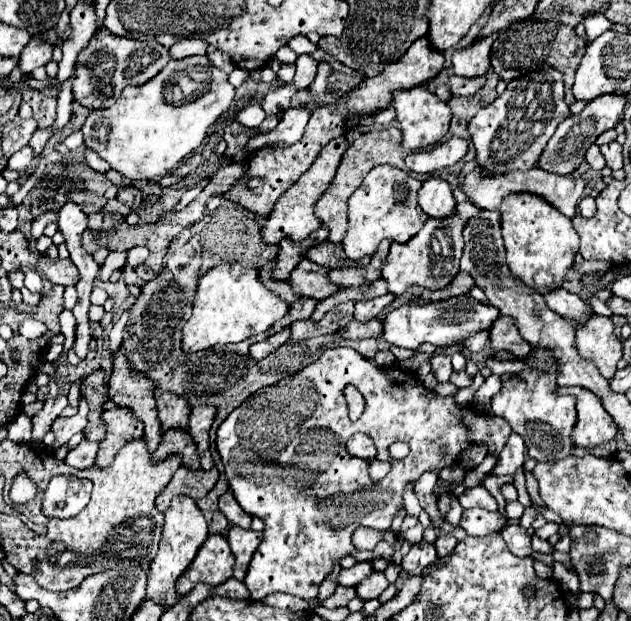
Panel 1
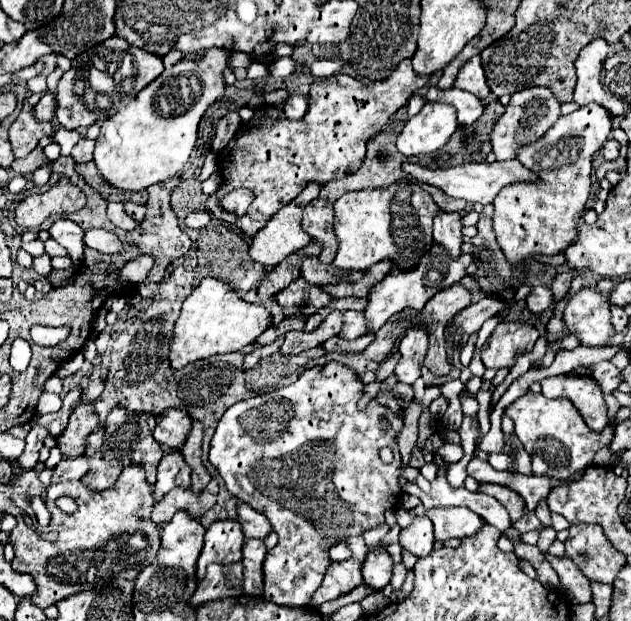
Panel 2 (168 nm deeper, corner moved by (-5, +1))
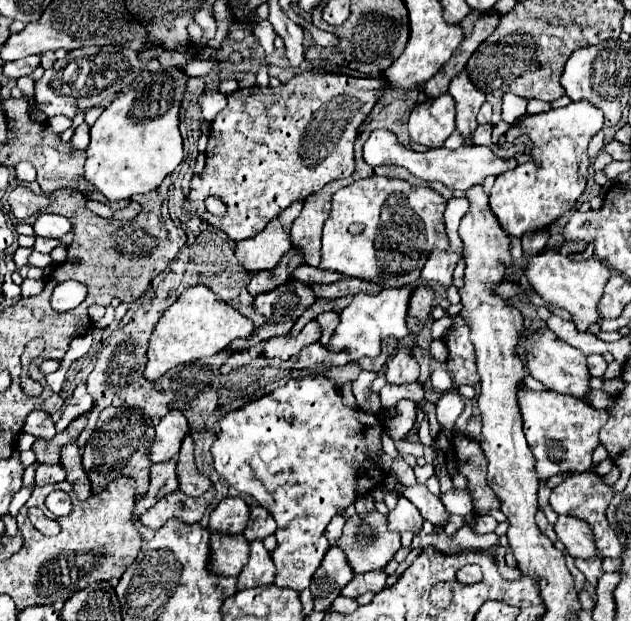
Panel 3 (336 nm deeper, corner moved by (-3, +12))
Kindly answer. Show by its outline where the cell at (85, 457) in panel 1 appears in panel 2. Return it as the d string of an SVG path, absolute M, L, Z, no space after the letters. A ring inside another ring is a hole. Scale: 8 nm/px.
M84 455L76 457L76 459L68 459L68 461L62 459L62 461L56 465L52 483L70 481L70 479L82 479L86 473L88 473L88 461L84 459Z

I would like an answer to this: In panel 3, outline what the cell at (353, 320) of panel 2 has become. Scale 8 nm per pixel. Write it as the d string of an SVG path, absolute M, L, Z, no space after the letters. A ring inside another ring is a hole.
M326 312L326 314L320 314L318 318L316 318L316 322L318 322L318 326L322 328L322 336L326 336L326 338L330 338L332 336L332 328L336 328L338 326L338 314L334 312Z

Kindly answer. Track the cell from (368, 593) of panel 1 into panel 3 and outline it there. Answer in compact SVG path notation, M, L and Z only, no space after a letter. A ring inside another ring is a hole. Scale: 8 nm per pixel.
M372 510L366 514L354 514L352 518L346 520L342 536L336 540L336 546L342 548L346 562L350 564L350 568L354 568L354 574L366 574L366 572L374 572L374 570L382 570L396 554L396 550L402 546L400 544L400 534L394 530L388 530L386 524L386 516Z

